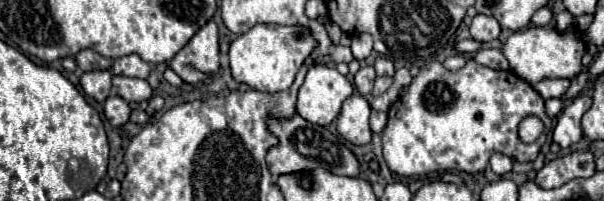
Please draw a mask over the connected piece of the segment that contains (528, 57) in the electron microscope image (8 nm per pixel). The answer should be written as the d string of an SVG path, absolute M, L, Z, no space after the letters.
M529 27L525 31L515 31L503 45L503 55L507 57L511 71L523 77L529 85L541 79L573 79L581 71L581 57L585 53L585 41L577 31L561 35L555 27Z

